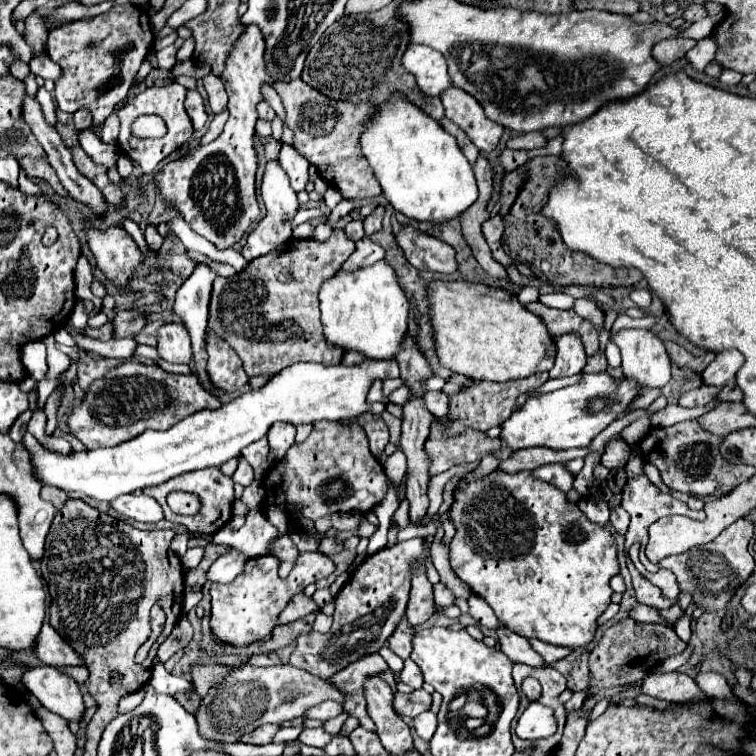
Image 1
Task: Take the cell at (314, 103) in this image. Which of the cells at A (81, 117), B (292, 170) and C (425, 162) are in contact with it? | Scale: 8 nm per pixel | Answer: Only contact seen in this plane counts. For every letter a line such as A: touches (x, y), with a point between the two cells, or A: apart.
A: apart
B: touches (301, 155)
C: touches (365, 156)

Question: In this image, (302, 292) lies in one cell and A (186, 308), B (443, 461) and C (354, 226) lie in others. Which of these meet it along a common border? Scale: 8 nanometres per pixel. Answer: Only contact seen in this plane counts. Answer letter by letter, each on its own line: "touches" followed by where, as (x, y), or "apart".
A: touches (209, 302)
B: apart
C: touches (348, 236)

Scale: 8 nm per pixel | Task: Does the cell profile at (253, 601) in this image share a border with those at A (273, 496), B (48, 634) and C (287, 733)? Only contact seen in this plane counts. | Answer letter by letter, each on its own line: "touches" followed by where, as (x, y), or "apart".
A: apart
B: apart
C: apart

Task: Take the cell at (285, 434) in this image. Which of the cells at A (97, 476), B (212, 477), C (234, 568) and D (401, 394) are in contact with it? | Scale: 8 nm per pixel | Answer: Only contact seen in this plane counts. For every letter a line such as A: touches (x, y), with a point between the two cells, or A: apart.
A: touches (277, 423)
B: apart
C: apart
D: apart

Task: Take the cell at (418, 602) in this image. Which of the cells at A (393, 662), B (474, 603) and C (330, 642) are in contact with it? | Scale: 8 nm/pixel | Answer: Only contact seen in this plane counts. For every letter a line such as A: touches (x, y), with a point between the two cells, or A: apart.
A: apart
B: apart
C: touches (410, 587)

